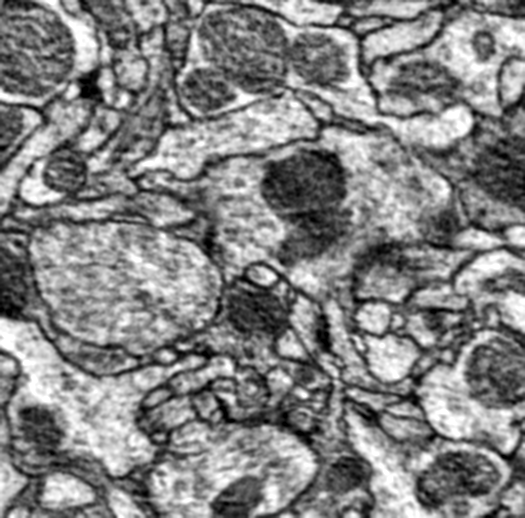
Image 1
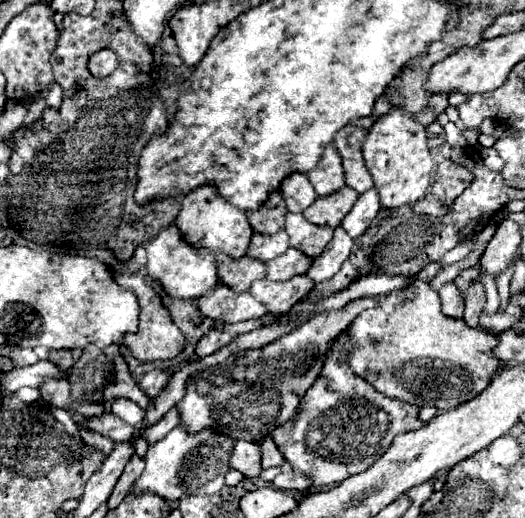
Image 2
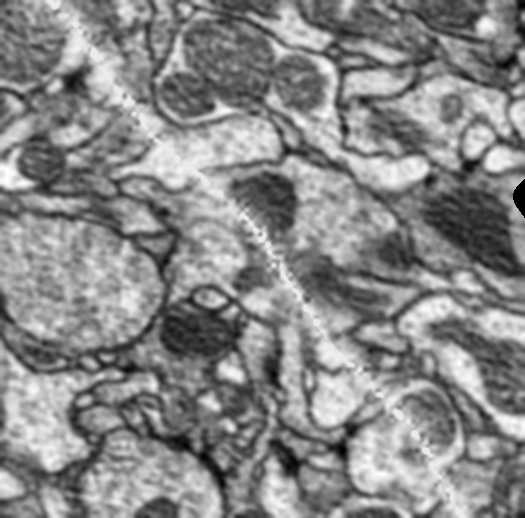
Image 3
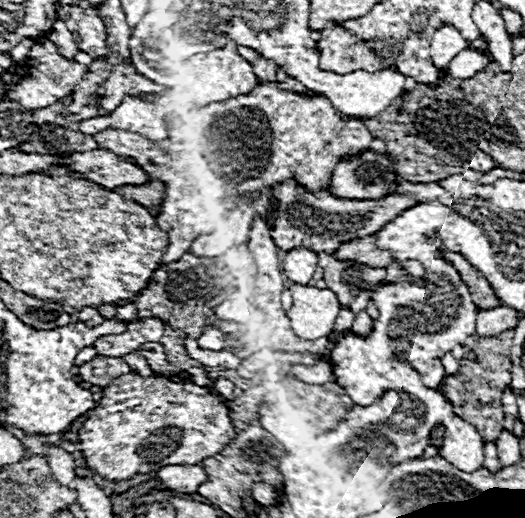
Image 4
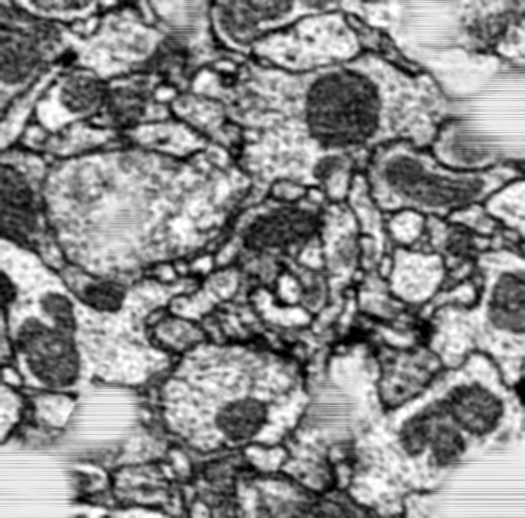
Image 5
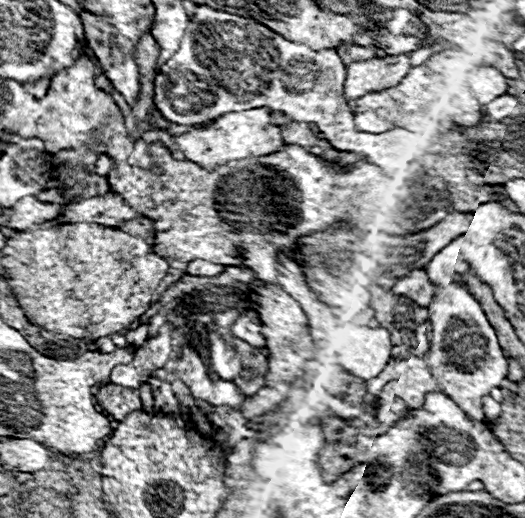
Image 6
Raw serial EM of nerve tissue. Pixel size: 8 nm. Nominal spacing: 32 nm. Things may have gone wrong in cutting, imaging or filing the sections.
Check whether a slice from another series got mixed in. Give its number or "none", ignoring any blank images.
2

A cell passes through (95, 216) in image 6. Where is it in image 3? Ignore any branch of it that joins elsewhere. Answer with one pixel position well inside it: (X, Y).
(134, 218)

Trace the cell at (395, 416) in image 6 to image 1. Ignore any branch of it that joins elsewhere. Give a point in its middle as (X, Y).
(415, 430)

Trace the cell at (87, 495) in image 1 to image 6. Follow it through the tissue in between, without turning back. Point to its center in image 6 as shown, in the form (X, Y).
(18, 454)

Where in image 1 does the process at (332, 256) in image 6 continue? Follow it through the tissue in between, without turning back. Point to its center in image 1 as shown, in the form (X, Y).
(396, 275)

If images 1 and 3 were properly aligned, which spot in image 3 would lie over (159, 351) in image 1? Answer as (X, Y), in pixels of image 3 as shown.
(83, 358)

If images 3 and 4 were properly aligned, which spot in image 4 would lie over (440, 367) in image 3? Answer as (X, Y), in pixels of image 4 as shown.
(446, 244)

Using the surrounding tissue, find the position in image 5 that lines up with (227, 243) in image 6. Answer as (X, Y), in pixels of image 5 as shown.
(314, 160)

